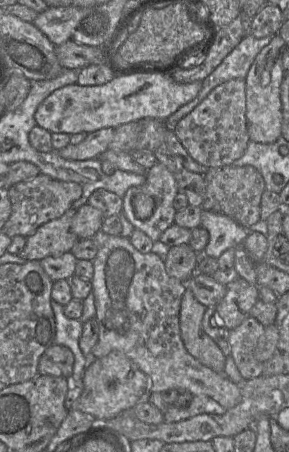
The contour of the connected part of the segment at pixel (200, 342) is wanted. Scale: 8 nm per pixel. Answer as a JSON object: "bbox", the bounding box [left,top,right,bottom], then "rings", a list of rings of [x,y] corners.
{"bbox":[179,287,227,376],"rings":[[[186,287],[181,299],[179,325],[181,337],[187,351],[200,363],[214,370],[222,376],[227,376],[224,369],[226,357],[217,343],[204,331],[202,326],[206,306],[200,303],[194,296],[192,290]]]}

